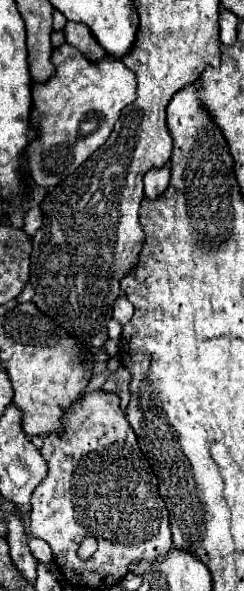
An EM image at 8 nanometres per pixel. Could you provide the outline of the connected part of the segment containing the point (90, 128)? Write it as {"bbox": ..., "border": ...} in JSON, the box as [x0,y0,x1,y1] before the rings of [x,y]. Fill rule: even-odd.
{"bbox":[24,42,136,188],"border":[[[64,42],[52,52],[52,64],[56,66],[56,74],[50,80],[34,82],[32,86],[32,118],[40,126],[40,136],[28,146],[28,162],[24,162],[32,180],[44,188],[56,186],[84,164],[84,160],[108,140],[122,108],[136,100],[136,76],[122,60],[112,58],[110,54],[92,62]]]}

